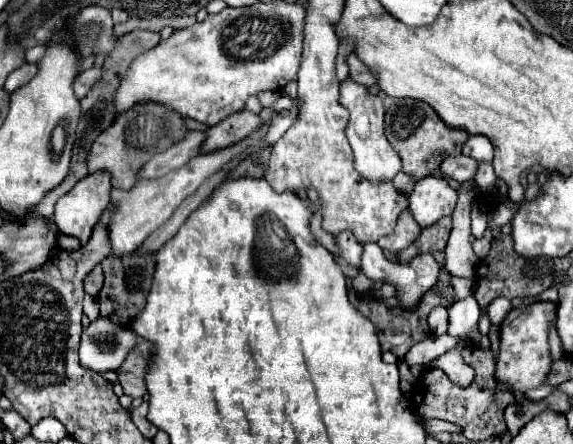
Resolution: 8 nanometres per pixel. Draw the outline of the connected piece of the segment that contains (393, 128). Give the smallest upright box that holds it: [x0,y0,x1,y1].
[385,98,469,180]

